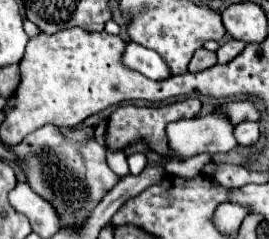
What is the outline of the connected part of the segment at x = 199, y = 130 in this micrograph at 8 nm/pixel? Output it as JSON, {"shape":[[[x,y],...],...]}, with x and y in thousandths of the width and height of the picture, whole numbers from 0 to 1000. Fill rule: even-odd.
{"shape":[[[796,460],[766,485],[729,485],[706,502],[654,502],[617,527],[617,569],[639,644],[610,653],[610,678],[706,661],[751,636],[810,644],[848,636],[877,611],[870,519],[840,494],[825,460]]]}

